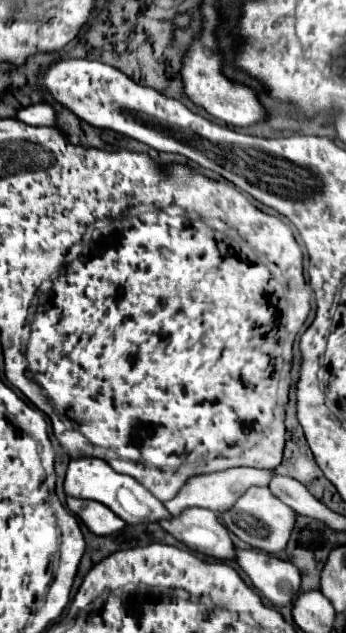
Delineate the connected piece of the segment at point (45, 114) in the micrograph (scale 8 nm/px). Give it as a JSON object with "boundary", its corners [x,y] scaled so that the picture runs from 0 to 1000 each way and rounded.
{"boundary":[[[98,164],[98,167],[58,174],[46,186],[87,199],[156,199],[162,174],[145,164]]]}

